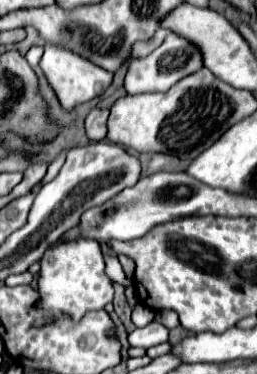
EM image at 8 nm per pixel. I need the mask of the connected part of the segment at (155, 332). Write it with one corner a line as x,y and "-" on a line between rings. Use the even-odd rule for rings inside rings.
151,322
143,328
135,328
131,334
129,334
129,344
131,346
141,346
141,348
151,348
155,344
163,344
167,342
167,336
169,336
169,330
159,324
159,322

